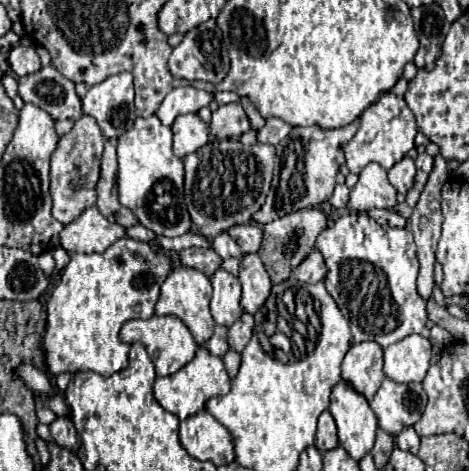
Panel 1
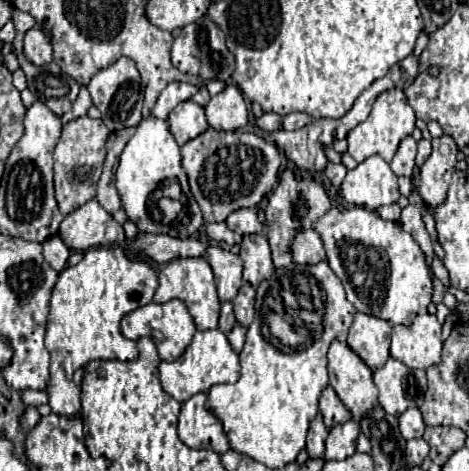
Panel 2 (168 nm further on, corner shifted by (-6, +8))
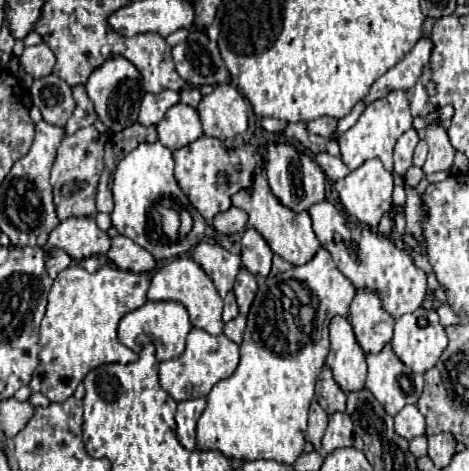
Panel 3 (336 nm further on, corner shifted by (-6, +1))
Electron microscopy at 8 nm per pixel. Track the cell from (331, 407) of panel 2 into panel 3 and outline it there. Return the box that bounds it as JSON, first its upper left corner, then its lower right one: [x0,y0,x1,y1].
[316,367,346,415]

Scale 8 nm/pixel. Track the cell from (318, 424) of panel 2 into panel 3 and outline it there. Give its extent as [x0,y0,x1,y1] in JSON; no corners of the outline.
[306,401,328,451]

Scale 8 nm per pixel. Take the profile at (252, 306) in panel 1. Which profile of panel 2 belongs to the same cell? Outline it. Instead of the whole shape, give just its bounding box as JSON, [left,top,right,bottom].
[240,232,274,288]

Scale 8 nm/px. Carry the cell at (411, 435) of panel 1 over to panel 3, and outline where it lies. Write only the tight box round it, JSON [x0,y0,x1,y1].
[394,405,424,441]

